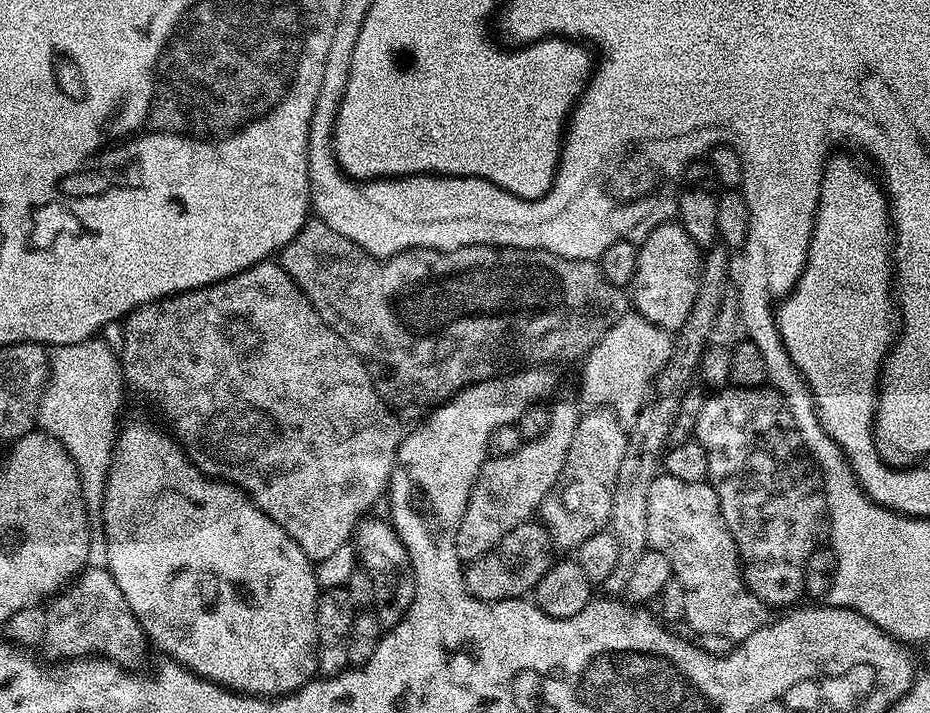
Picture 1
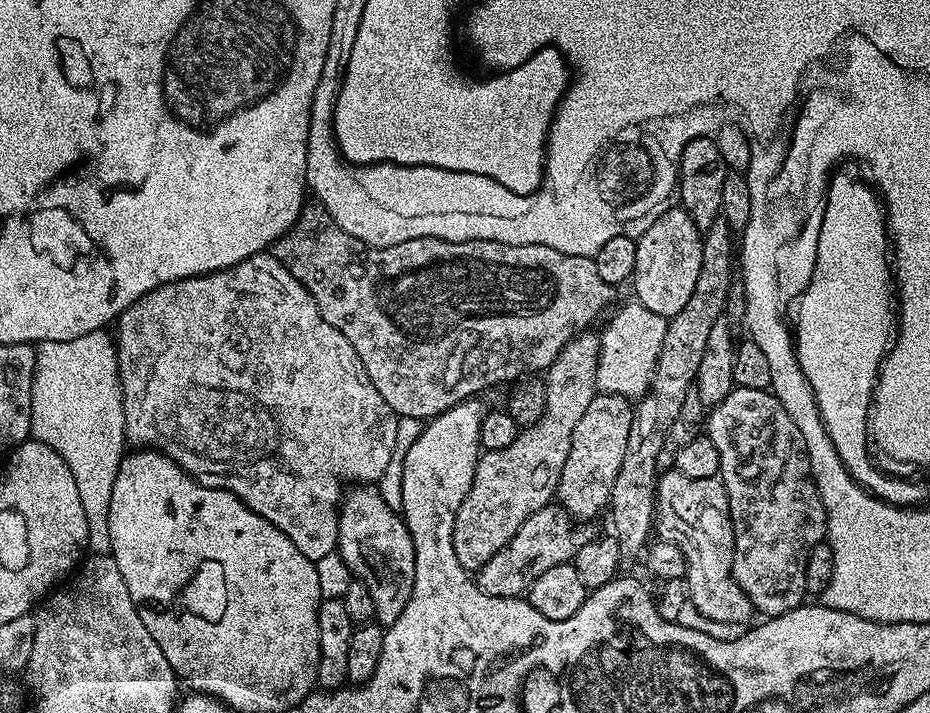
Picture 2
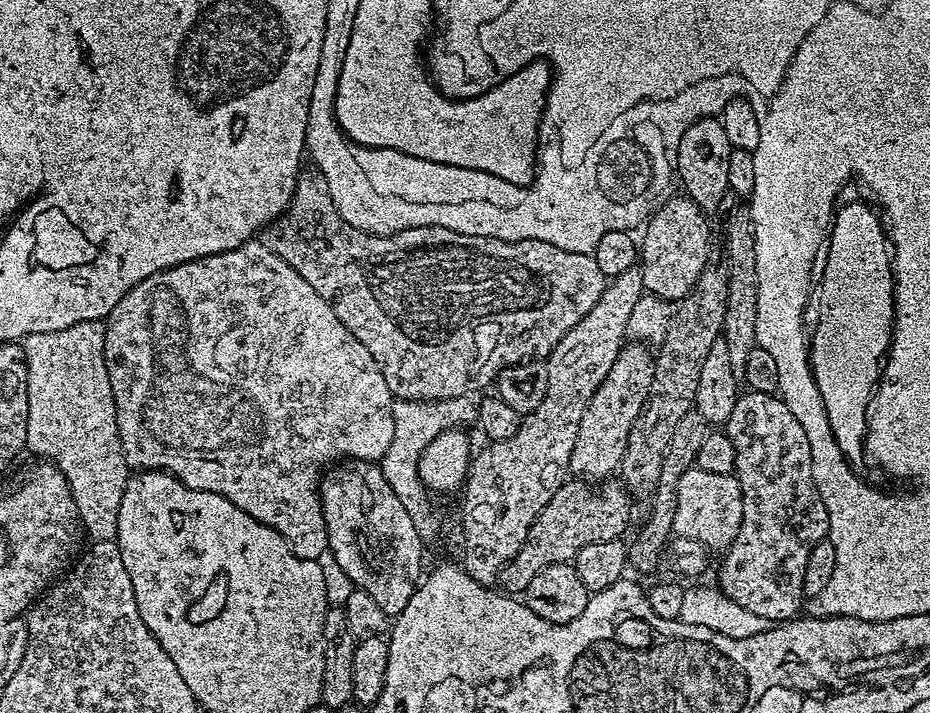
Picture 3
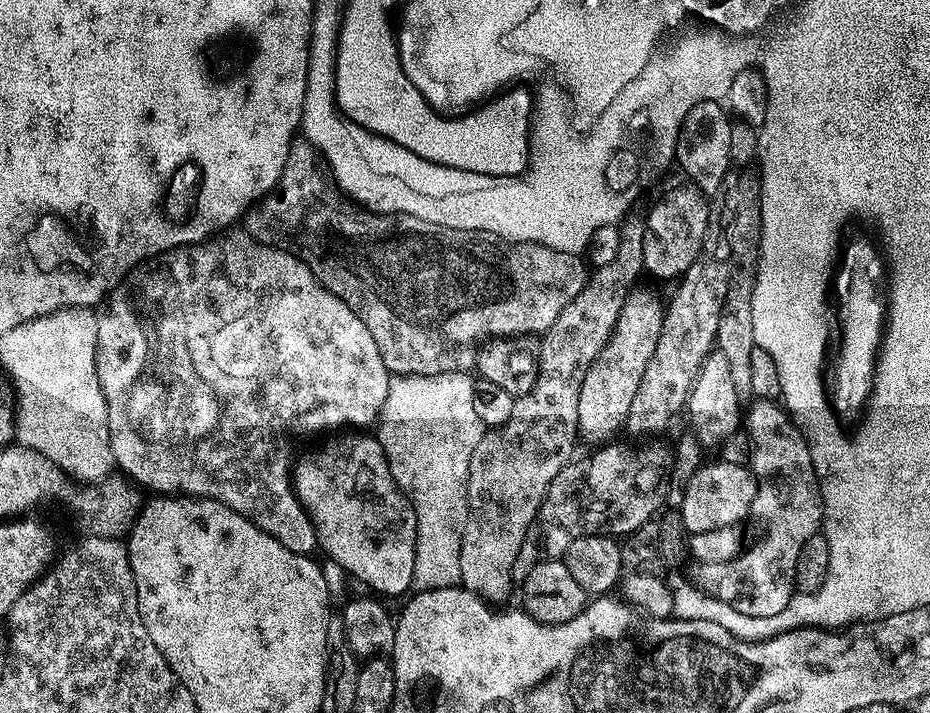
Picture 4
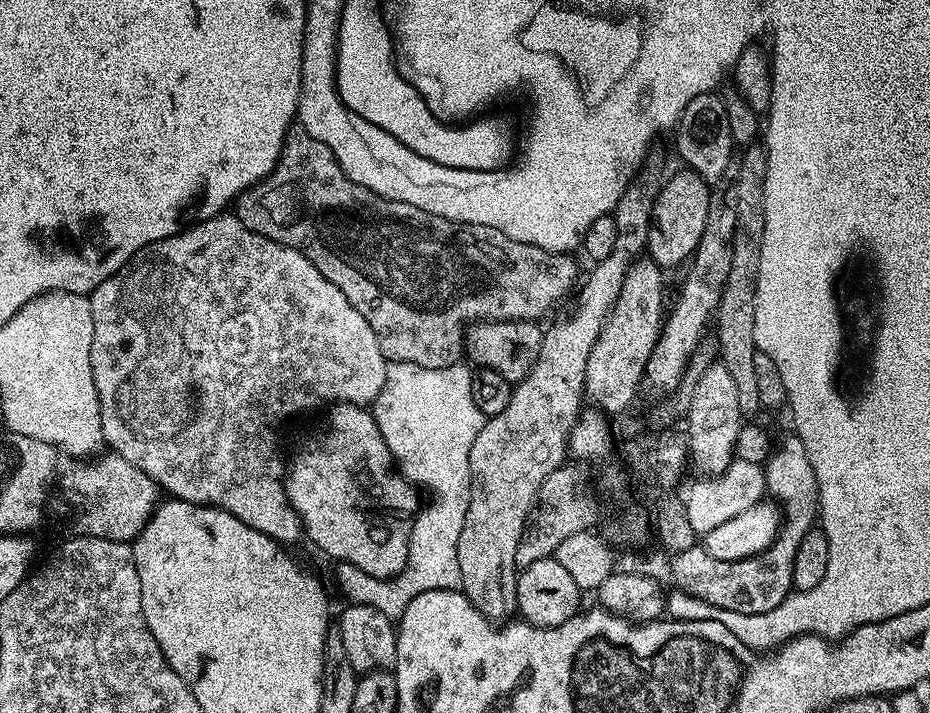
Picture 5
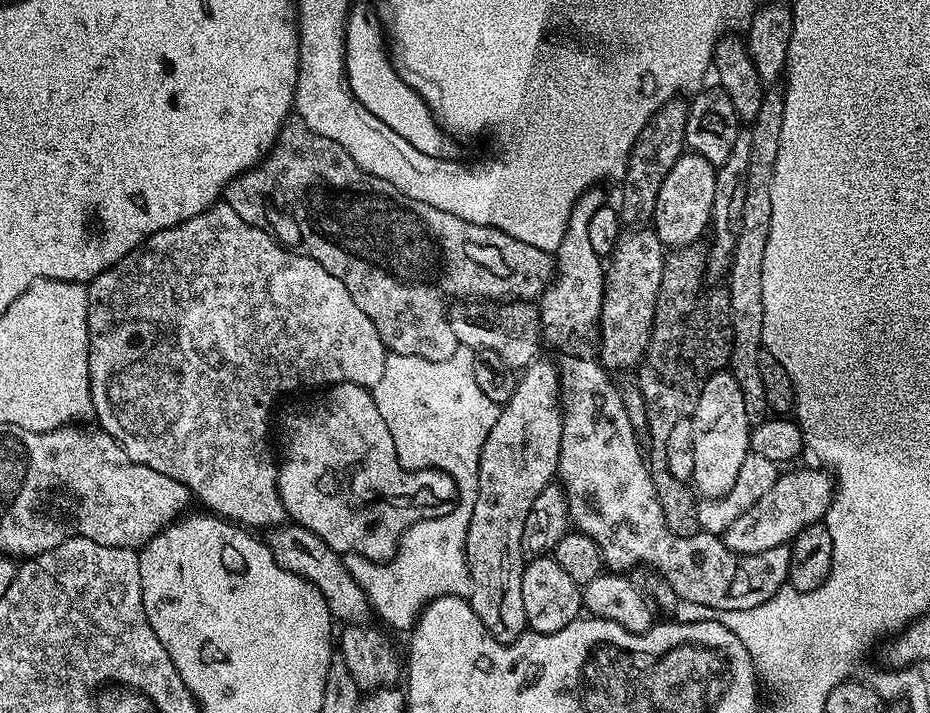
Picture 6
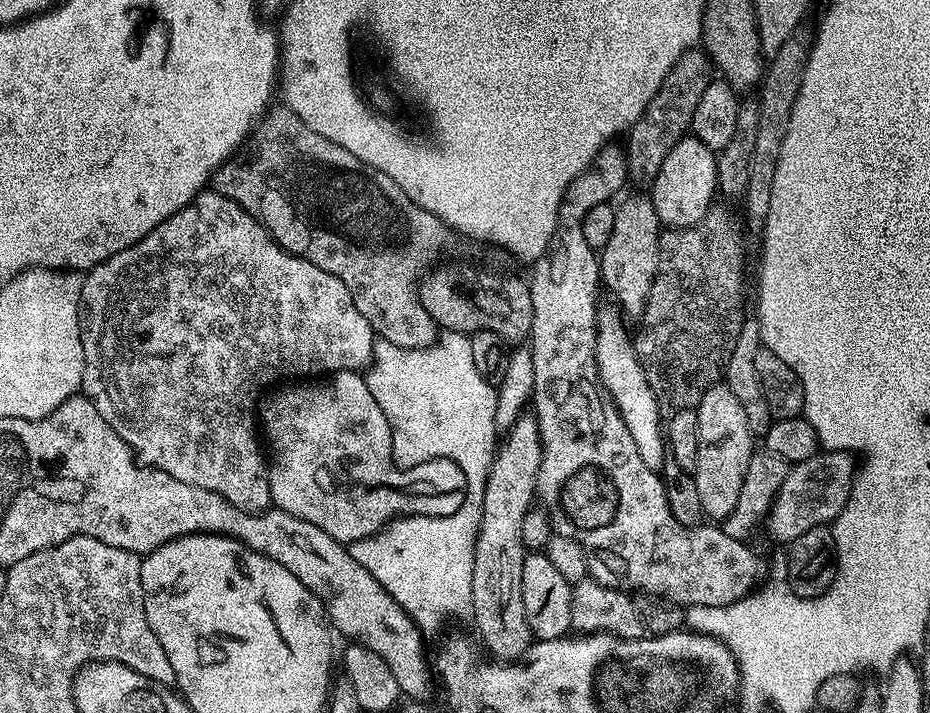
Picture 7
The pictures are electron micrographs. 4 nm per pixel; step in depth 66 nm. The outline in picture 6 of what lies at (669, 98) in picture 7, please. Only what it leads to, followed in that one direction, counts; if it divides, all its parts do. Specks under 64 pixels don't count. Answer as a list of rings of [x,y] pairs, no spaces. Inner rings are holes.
[[[683,99],[669,100],[653,114],[650,122],[638,134],[634,146],[628,155],[628,168],[624,172],[624,179],[619,185],[620,204],[618,211],[620,219],[628,226],[644,226],[651,221],[654,206],[658,198],[658,190],[662,190],[662,182],[666,182],[666,174],[670,174],[670,166],[678,162],[680,156],[685,155],[686,118],[688,104]]]

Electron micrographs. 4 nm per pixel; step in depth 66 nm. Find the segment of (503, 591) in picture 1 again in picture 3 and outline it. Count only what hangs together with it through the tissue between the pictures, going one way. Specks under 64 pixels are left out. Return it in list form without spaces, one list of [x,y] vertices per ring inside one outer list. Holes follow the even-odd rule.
[[[579,478],[561,483],[554,498],[546,502],[544,509],[528,527],[526,540],[518,552],[506,562],[500,572],[498,584],[505,593],[523,594],[538,570],[575,561],[578,550],[582,550],[582,546],[590,546],[590,542],[614,540],[625,535],[623,532],[628,524],[630,496],[619,483],[608,483],[610,482],[595,484]]]

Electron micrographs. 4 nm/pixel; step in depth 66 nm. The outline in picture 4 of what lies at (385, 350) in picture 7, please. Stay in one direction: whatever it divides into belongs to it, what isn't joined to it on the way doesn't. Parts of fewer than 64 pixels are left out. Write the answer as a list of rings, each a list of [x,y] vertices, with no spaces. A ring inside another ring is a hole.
[[[447,372],[444,376],[399,376],[393,379],[388,386],[386,402],[380,407],[378,417],[378,439],[384,448],[384,457],[388,460],[390,474],[394,482],[400,487],[401,492],[408,497],[412,503],[412,509],[416,515],[416,557],[414,558],[414,584],[417,589],[427,590],[429,588],[450,588],[460,584],[460,551],[462,550],[462,534],[468,521],[468,467],[470,458],[482,442],[486,431],[482,418],[478,418],[478,413],[474,411],[474,394],[476,385],[473,377],[462,372]]]

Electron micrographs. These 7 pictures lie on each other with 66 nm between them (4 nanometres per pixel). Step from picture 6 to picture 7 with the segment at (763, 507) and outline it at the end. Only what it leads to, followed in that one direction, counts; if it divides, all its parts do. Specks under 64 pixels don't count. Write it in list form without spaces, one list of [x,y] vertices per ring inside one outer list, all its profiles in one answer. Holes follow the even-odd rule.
[[[820,450],[805,461],[793,463],[786,474],[786,482],[782,482],[768,511],[766,528],[768,524],[769,534],[788,546],[793,540],[802,538],[806,530],[831,525],[846,506],[856,482],[858,464],[852,460],[855,459],[850,452]]]

